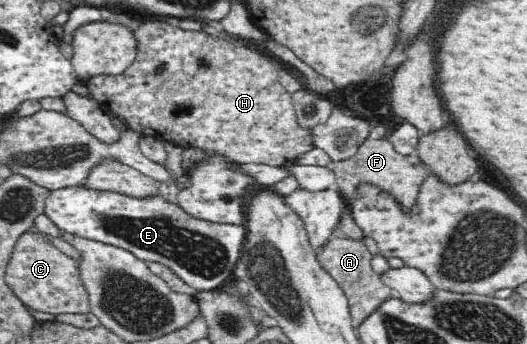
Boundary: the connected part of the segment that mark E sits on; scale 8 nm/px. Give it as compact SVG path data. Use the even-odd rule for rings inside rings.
M85 184L68 186L50 191L45 199L44 213L59 230L127 250L143 261L159 262L198 291L213 291L233 279L233 269L241 258L243 244L247 238L246 224L219 223L192 217L179 203L169 201L160 192L135 197L125 195L121 191L91 189L85 187Z

